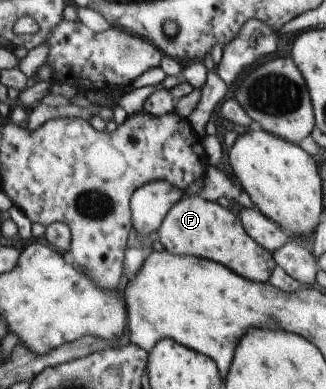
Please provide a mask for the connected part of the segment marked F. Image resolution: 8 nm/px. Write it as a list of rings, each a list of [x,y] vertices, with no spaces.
[[[183,195],[163,216],[157,228],[159,243],[175,256],[193,256],[219,263],[253,282],[267,283],[276,264],[271,253],[259,246],[242,227],[237,211],[197,195]]]

